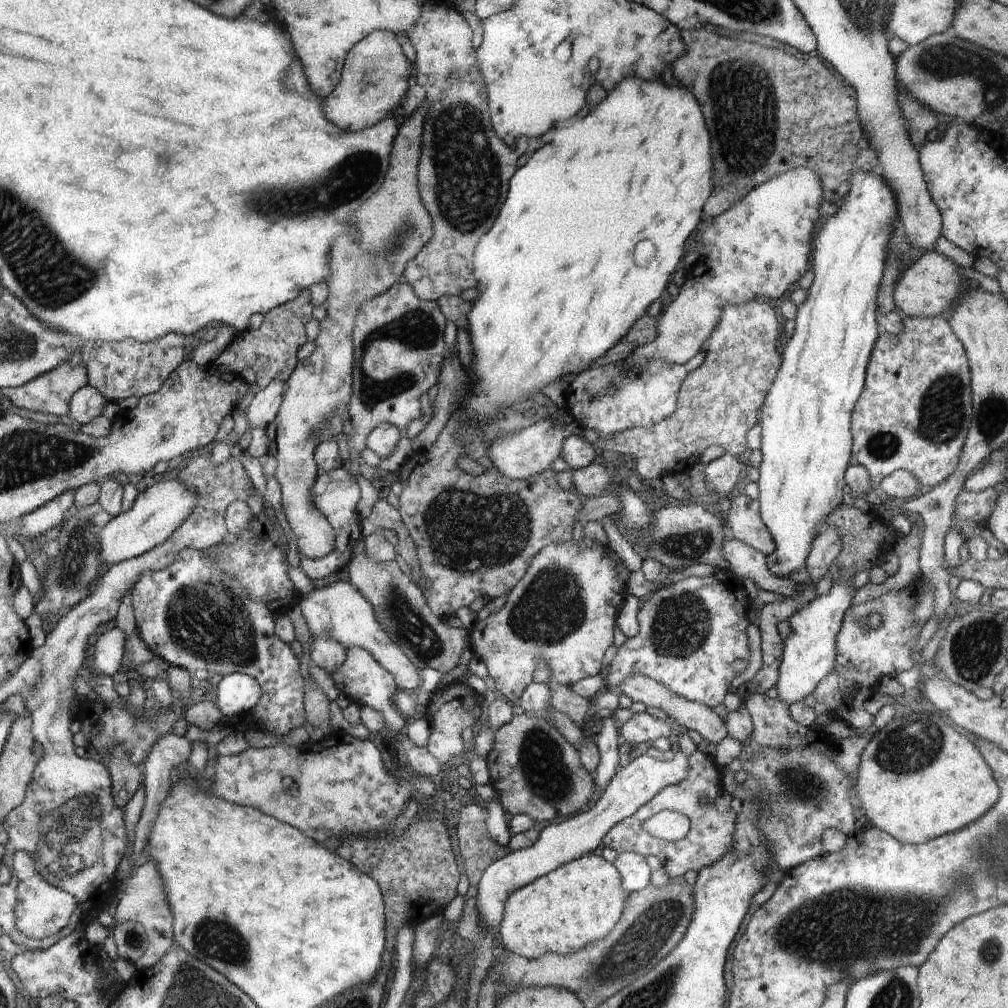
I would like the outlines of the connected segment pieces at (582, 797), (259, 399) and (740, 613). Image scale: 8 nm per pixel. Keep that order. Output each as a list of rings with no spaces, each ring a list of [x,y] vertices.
[[[518,714],[504,724],[496,736],[494,736],[494,750],[486,756],[485,760],[490,772],[490,785],[502,804],[502,808],[515,816],[525,814],[530,816],[534,822],[555,820],[559,816],[570,816],[581,812],[588,804],[594,793],[594,774],[589,773],[581,764],[578,752],[574,746],[566,742],[566,738],[550,724],[546,719]]]
[[[272,380],[266,388],[257,391],[250,406],[247,407],[246,418],[250,428],[266,428],[274,422],[282,404],[282,396],[286,392],[286,382]]]
[[[719,570],[710,576],[690,576],[669,586],[659,585],[658,589],[642,601],[637,614],[638,634],[627,639],[618,648],[610,664],[606,678],[608,688],[617,690],[624,678],[642,674],[660,682],[680,698],[721,710],[730,682],[746,670],[750,658],[748,626],[751,622],[747,616],[748,608],[738,604],[738,598],[734,594],[735,585],[732,584],[736,583],[737,579],[732,571]]]

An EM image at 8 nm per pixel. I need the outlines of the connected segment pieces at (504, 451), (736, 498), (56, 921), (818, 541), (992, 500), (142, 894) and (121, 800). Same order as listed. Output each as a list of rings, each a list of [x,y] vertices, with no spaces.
[[[552,417],[528,426],[520,432],[512,432],[508,436],[500,435],[498,440],[490,444],[488,458],[500,474],[512,480],[524,480],[550,469],[552,462],[560,457],[562,445],[568,434],[567,426],[558,423]]]
[[[738,490],[732,495],[731,501],[729,510],[723,515],[730,536],[756,548],[766,556],[774,552],[776,544],[760,518],[758,500],[750,500]]]
[[[20,852],[13,853],[13,862],[10,868],[16,874],[17,880],[17,905],[14,910],[14,922],[16,922],[16,930],[22,932],[24,936],[43,939],[56,935],[60,930],[66,928],[76,906],[76,900],[71,894],[57,889],[44,880],[36,868],[37,864],[35,859],[25,858]]]
[[[825,526],[818,536],[812,541],[811,551],[808,555],[806,569],[812,584],[818,584],[824,578],[832,566],[832,562],[837,559],[842,552],[842,538],[834,526]]]
[[[990,487],[982,492],[961,490],[955,502],[958,518],[965,523],[987,521],[999,500],[998,492],[999,487]]]
[[[147,860],[146,864],[132,869],[131,875],[127,878],[121,892],[116,896],[115,905],[111,908],[114,925],[124,924],[124,922],[137,922],[145,928],[145,933],[149,940],[149,947],[146,954],[135,962],[136,970],[142,968],[152,968],[156,966],[162,956],[166,956],[166,952],[172,948],[172,912],[166,900],[166,892],[164,892],[164,882],[160,878],[158,866],[154,860]]]
[[[123,747],[112,750],[107,768],[112,781],[112,800],[116,808],[122,808],[130,802],[130,798],[142,786],[141,767],[130,762]]]

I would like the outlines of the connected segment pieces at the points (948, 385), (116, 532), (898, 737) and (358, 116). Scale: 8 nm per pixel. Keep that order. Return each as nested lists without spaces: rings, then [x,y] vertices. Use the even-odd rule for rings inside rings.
[[[901,314],[901,317],[904,330],[902,330],[898,336],[888,334],[883,328],[878,328],[878,340],[876,340],[876,344],[874,344],[874,350],[872,350],[872,354],[870,358],[868,358],[868,366],[866,366],[864,388],[851,414],[851,435],[853,438],[851,446],[852,459],[866,468],[866,472],[868,472],[868,476],[870,476],[870,486],[872,486],[872,490],[878,492],[880,490],[880,486],[878,486],[880,480],[898,470],[910,472],[910,474],[918,480],[918,484],[922,486],[922,491],[929,490],[937,484],[944,482],[952,472],[956,471],[956,466],[958,466],[958,462],[960,462],[960,454],[962,454],[962,446],[966,440],[973,418],[971,374],[967,363],[965,348],[951,330],[946,317],[938,315],[934,316],[934,318],[930,318],[930,316],[928,316],[928,318],[920,318],[908,317],[903,314]]]
[[[173,475],[148,487],[138,494],[134,506],[106,523],[99,532],[100,560],[102,564],[116,564],[139,557],[152,548],[164,544],[172,532],[190,516],[198,502],[198,492],[190,490],[184,482],[174,480]]]
[[[910,712],[905,715],[895,716],[888,726],[884,726],[866,744],[866,748],[862,752],[857,776],[858,780],[856,786],[854,786],[854,790],[856,791],[856,796],[860,798],[861,808],[866,811],[866,818],[868,818],[874,828],[886,832],[888,836],[892,836],[894,840],[898,840],[902,844],[924,844],[930,842],[930,840],[934,840],[934,838],[938,838],[938,836],[944,836],[944,834],[950,834],[950,832],[958,832],[958,830],[966,828],[968,824],[972,824],[972,822],[976,822],[976,820],[982,818],[998,802],[998,798],[1000,798],[1000,788],[998,788],[998,783],[994,780],[994,775],[988,764],[986,764],[986,760],[982,758],[982,753],[978,752],[978,748],[954,726],[952,720],[944,713],[936,716],[935,714]]]
[[[375,30],[359,40],[346,54],[340,82],[330,96],[322,99],[322,110],[328,122],[340,130],[360,132],[389,115],[390,110],[402,105],[412,84],[411,62],[408,61],[398,38],[392,32]]]

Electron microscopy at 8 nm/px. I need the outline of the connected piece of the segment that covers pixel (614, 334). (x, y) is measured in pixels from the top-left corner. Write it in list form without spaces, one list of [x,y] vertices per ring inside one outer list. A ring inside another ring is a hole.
[[[628,76],[606,95],[604,102],[598,104],[598,108],[594,108],[587,116],[583,118],[578,114],[562,121],[559,125],[552,124],[550,131],[552,141],[548,142],[548,130],[546,130],[542,136],[539,136],[540,150],[532,152],[526,158],[526,164],[516,169],[510,179],[510,192],[506,196],[506,204],[498,213],[498,220],[485,235],[482,235],[472,254],[472,266],[476,278],[474,288],[480,292],[480,296],[476,302],[471,302],[470,312],[466,314],[466,324],[468,324],[467,333],[469,338],[472,338],[471,346],[474,346],[472,348],[474,352],[468,366],[463,368],[469,379],[468,388],[463,393],[457,392],[457,399],[454,400],[457,403],[456,407],[464,410],[464,418],[468,418],[478,426],[484,426],[488,424],[488,420],[496,418],[502,406],[528,400],[535,391],[547,388],[551,383],[561,382],[560,380],[566,375],[579,375],[581,372],[586,372],[595,361],[606,356],[606,352],[628,334],[634,322],[646,314],[648,306],[656,298],[663,299],[660,294],[668,287],[672,279],[670,274],[676,270],[680,258],[684,256],[684,246],[688,236],[694,232],[694,228],[704,217],[702,206],[712,196],[714,190],[714,180],[712,180],[714,162],[712,162],[712,150],[708,140],[708,128],[702,118],[702,108],[696,96],[680,84],[666,86],[662,80],[650,82],[638,76]],[[640,240],[650,240],[656,246],[656,254],[648,262],[648,266],[638,266],[632,260],[632,250]]]

